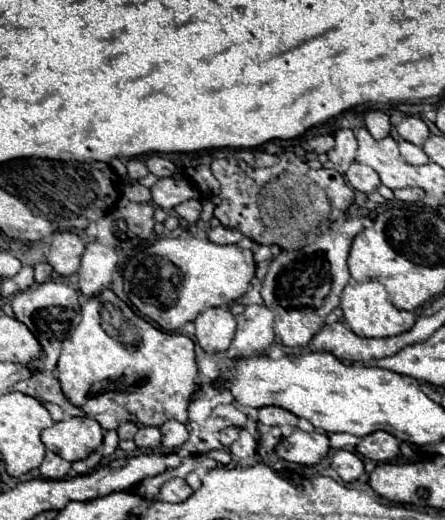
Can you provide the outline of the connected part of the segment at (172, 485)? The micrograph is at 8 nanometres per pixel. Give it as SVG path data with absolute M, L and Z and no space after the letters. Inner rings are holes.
M173 477L159 487L159 499L163 499L163 501L183 501L191 495L191 491L193 489L187 485L185 479Z

